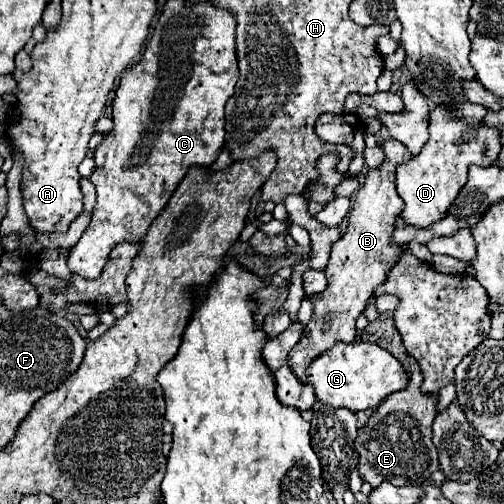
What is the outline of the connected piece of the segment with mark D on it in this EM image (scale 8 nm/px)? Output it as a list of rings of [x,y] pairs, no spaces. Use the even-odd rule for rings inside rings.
[[[471,102],[459,104],[457,108],[453,108],[453,112],[449,112],[449,108],[435,108],[431,112],[431,136],[425,142],[425,148],[419,156],[397,166],[397,192],[405,202],[399,216],[405,224],[415,228],[431,228],[431,224],[445,218],[449,206],[457,198],[459,190],[465,186],[467,168],[471,164],[491,166],[497,160],[501,152],[499,130],[485,128],[481,124],[485,114],[485,108]]]

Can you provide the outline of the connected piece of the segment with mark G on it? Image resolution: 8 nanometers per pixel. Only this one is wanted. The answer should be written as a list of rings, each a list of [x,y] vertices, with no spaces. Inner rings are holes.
[[[369,342],[335,344],[329,352],[321,354],[321,358],[313,360],[313,364],[307,368],[307,378],[315,388],[317,400],[333,408],[345,406],[353,412],[375,408],[387,396],[405,390],[409,384],[409,376],[399,360],[381,346]]]

